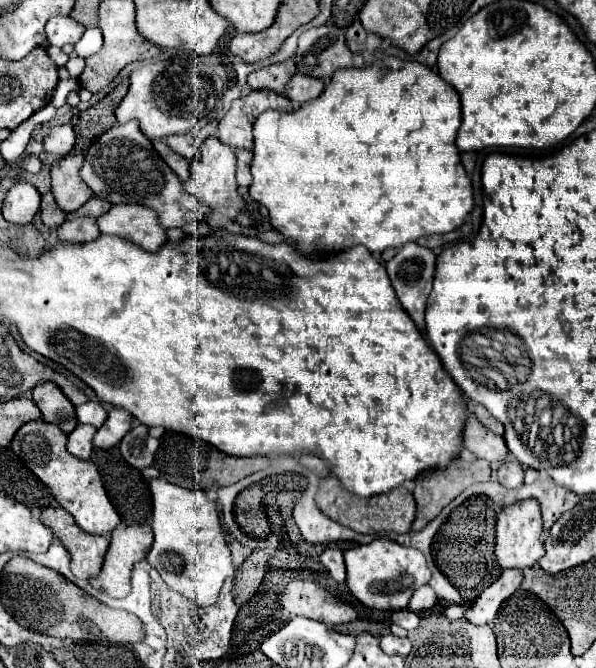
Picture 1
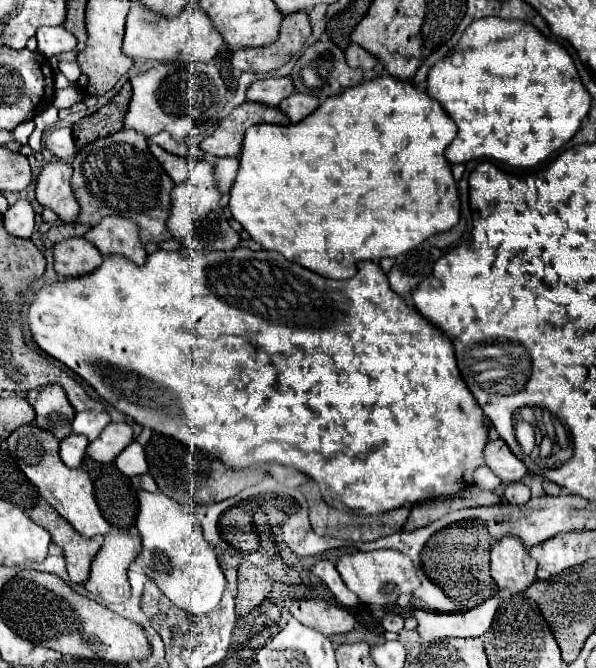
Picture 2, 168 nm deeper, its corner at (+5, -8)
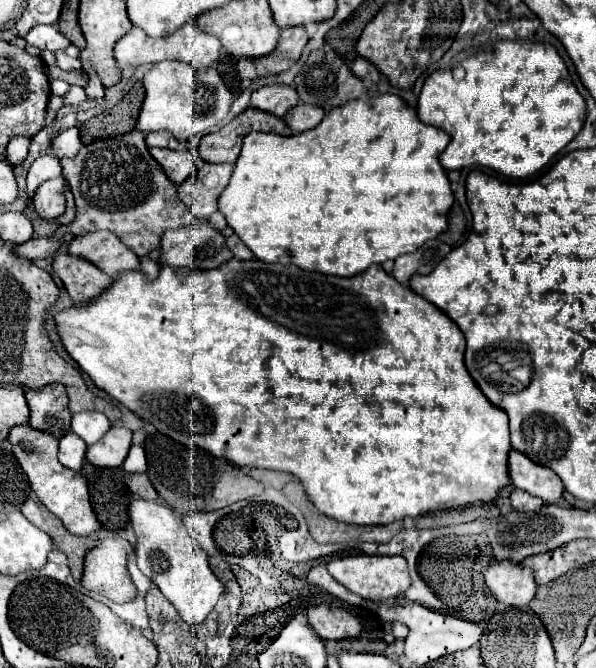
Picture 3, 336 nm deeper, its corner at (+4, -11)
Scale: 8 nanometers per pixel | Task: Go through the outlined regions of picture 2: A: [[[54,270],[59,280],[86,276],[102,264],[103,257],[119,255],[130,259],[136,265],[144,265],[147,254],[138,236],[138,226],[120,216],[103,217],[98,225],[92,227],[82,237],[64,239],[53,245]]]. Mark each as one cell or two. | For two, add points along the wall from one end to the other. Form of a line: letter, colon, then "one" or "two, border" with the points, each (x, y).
A: two, border (82, 236), (93, 245), (103, 256)

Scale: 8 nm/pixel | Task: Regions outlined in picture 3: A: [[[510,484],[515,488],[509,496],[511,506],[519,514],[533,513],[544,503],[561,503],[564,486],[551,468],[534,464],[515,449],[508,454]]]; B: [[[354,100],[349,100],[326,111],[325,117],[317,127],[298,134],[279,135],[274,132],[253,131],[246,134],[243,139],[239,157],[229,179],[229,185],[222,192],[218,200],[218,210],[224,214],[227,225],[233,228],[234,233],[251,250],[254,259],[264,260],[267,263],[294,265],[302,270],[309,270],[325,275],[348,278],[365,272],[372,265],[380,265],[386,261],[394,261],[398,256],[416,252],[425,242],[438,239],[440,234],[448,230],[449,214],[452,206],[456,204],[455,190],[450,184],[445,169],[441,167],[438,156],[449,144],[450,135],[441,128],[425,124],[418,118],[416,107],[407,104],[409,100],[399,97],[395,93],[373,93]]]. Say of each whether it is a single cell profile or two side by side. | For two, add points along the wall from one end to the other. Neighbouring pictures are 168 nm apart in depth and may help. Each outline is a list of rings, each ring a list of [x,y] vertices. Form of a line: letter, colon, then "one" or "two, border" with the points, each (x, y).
A: two, border (515, 488), (525, 489), (533, 495), (537, 495), (544, 502)
B: one

